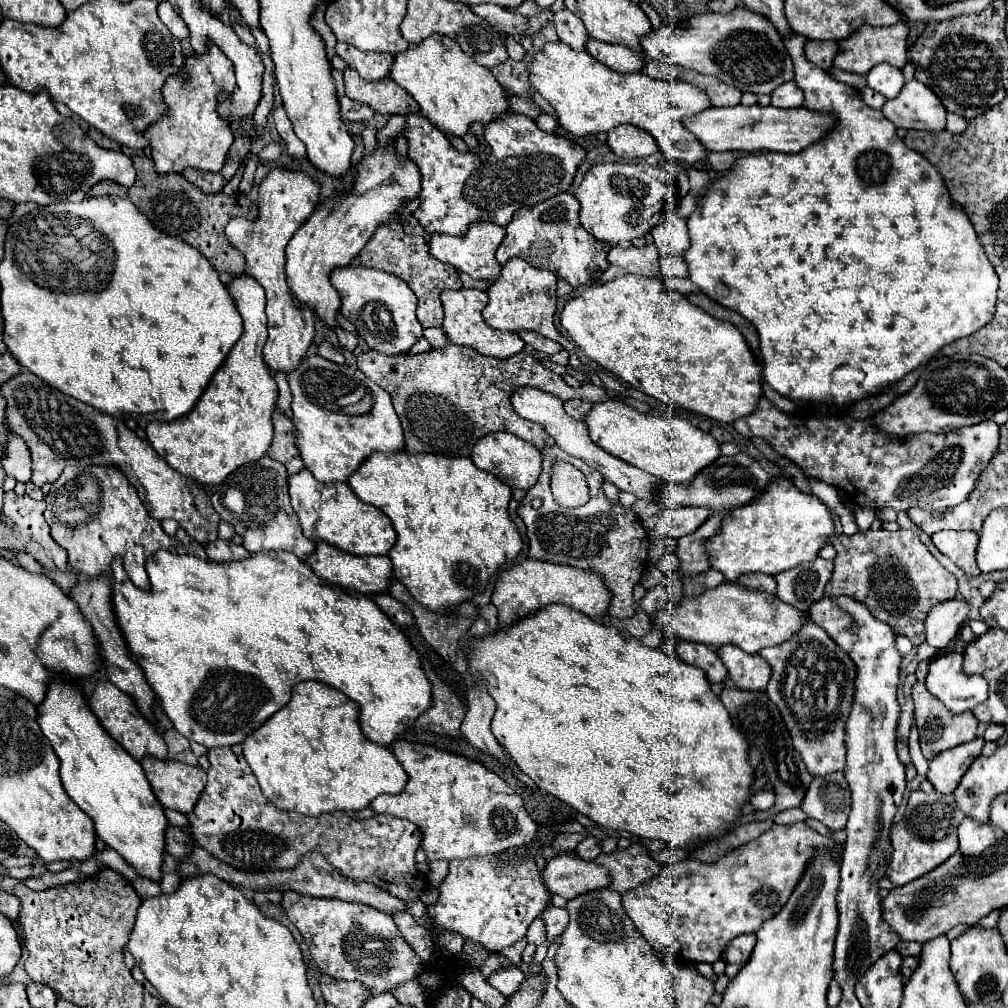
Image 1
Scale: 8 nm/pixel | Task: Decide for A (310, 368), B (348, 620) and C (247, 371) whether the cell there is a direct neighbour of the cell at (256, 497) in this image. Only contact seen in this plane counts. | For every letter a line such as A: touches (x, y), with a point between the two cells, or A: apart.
A: apart
B: touches (281, 550)
C: touches (237, 468)

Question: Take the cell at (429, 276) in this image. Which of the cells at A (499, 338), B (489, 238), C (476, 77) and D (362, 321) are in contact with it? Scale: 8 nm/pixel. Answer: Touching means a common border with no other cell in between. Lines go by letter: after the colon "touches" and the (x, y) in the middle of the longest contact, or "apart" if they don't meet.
A: touches (441, 301)
B: touches (441, 260)
C: apart
D: touches (406, 283)

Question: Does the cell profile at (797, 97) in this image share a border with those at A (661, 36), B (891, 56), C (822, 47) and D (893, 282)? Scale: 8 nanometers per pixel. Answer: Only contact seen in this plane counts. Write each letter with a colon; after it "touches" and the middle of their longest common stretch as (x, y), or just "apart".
A: touches (781, 84)
B: apart
C: apart
D: touches (802, 89)

